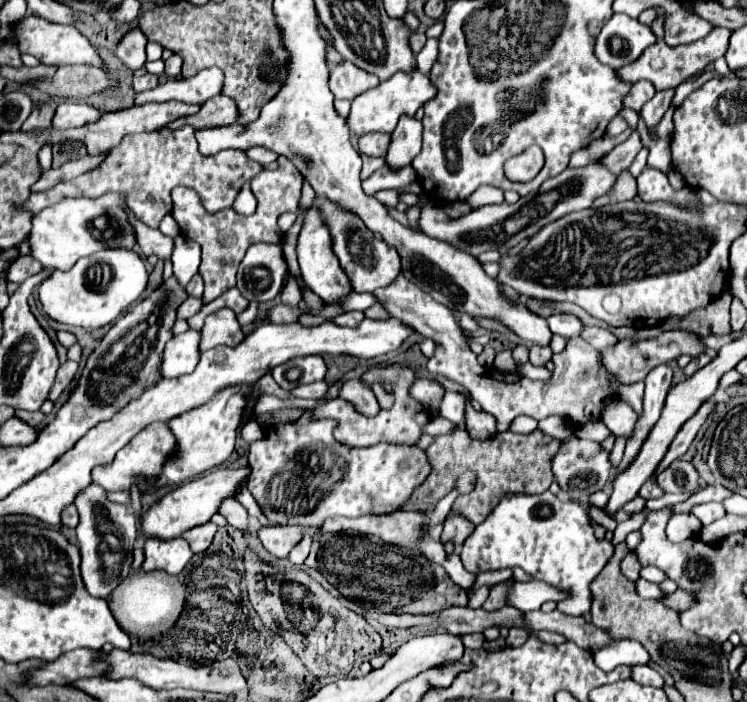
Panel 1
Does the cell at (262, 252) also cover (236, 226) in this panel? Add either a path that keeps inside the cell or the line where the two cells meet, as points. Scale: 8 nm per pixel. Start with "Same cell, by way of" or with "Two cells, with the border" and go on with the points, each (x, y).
Two cells, with the border (235, 287), (237, 284), (238, 266), (244, 259), (250, 246), (258, 242), (281, 243)

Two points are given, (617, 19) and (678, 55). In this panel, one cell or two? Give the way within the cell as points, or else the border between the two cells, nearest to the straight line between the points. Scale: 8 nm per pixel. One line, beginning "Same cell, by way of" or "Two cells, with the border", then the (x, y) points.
Two cells, with the border (615, 69), (631, 65), (657, 39)

